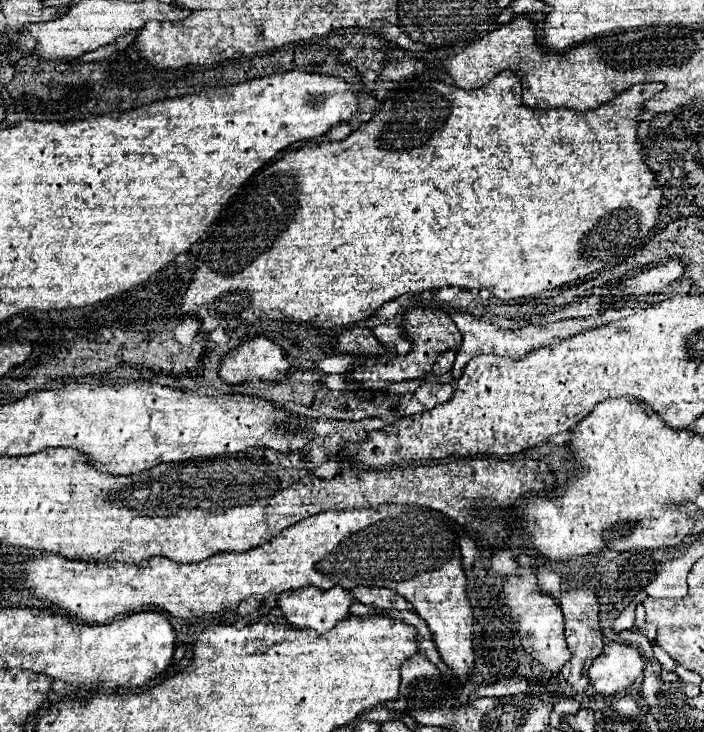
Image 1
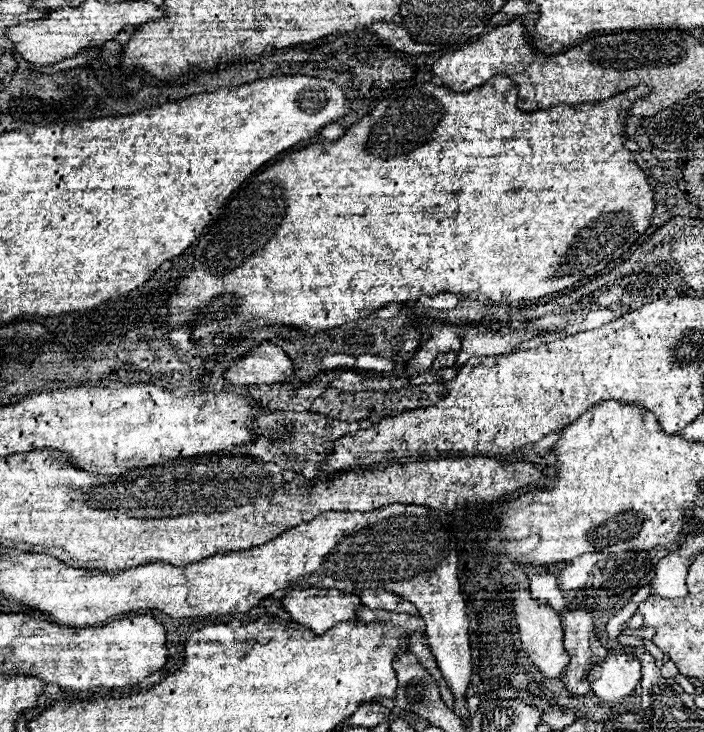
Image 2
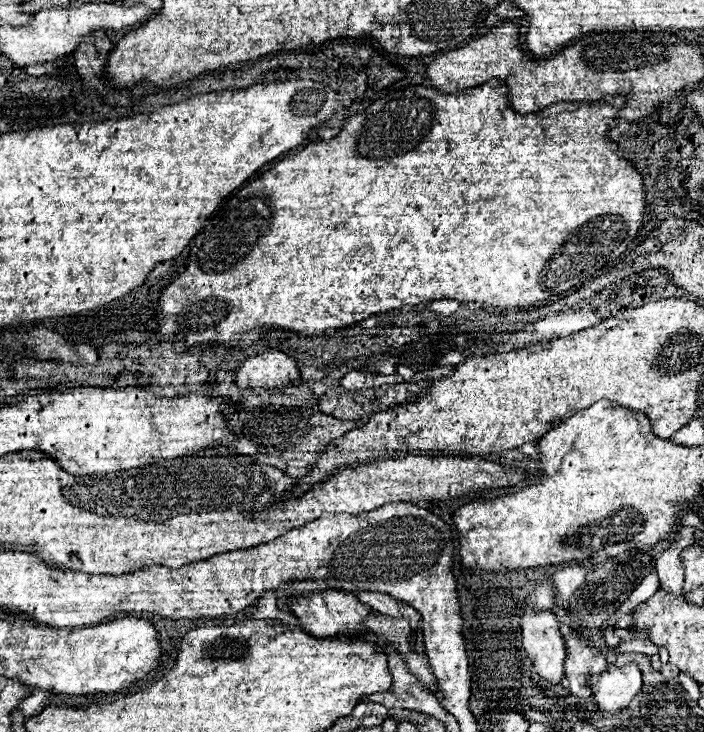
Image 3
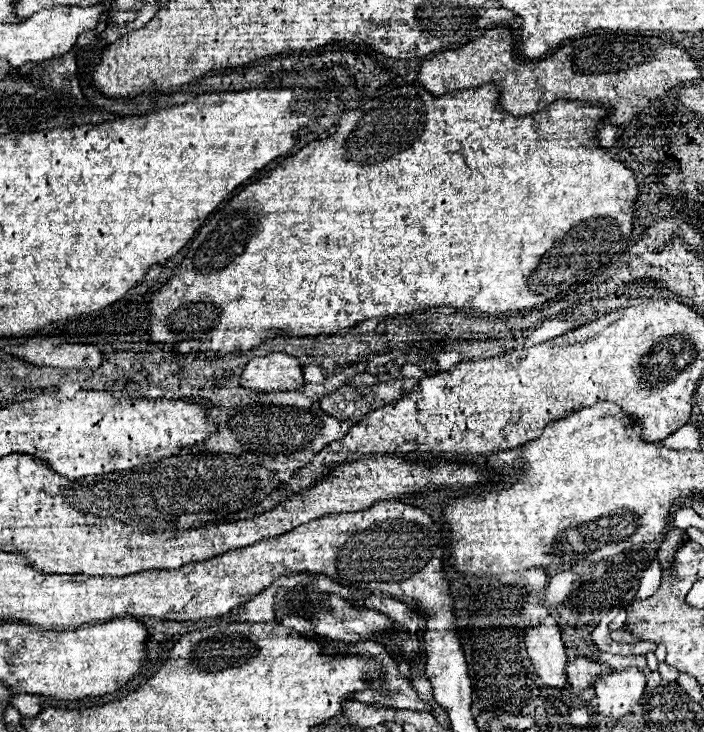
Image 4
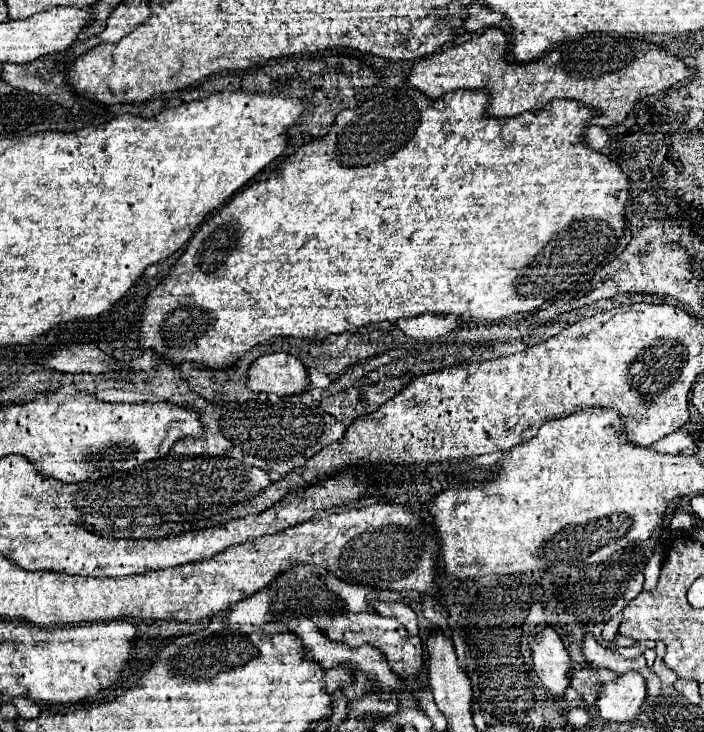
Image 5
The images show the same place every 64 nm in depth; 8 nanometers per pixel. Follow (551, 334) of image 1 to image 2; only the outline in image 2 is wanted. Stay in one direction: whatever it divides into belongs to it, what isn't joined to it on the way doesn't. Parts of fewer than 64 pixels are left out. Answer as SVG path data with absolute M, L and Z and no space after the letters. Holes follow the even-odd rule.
M462 326L464 340L458 352L456 368L460 368L472 356L486 356L486 354L508 354L514 352L516 344L522 344L534 336L532 330L504 330L494 332L484 326Z

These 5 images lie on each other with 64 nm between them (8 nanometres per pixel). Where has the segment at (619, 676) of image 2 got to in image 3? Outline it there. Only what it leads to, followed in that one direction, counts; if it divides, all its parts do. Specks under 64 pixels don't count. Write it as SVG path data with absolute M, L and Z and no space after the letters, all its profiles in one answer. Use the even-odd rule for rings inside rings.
M610 664L606 672L590 678L594 700L606 714L622 712L642 692L642 684L642 672L636 664L622 668Z

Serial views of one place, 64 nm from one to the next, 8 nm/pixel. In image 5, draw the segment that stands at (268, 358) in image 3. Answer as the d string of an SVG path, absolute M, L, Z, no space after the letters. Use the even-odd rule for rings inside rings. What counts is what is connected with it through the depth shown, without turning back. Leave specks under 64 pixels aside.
M266 354L252 362L248 370L248 388L278 396L302 394L310 390L308 368L290 354Z

